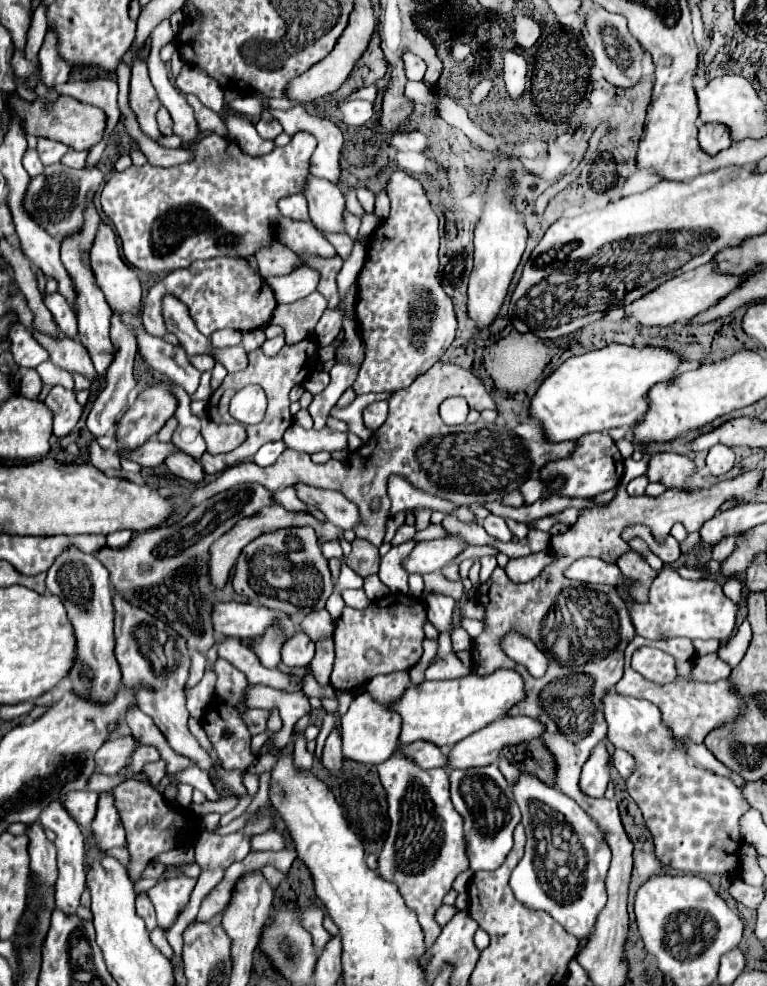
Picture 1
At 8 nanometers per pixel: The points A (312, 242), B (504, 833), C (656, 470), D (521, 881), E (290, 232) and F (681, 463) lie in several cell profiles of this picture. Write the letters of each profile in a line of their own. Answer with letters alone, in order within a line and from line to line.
A E
B
C F
D

